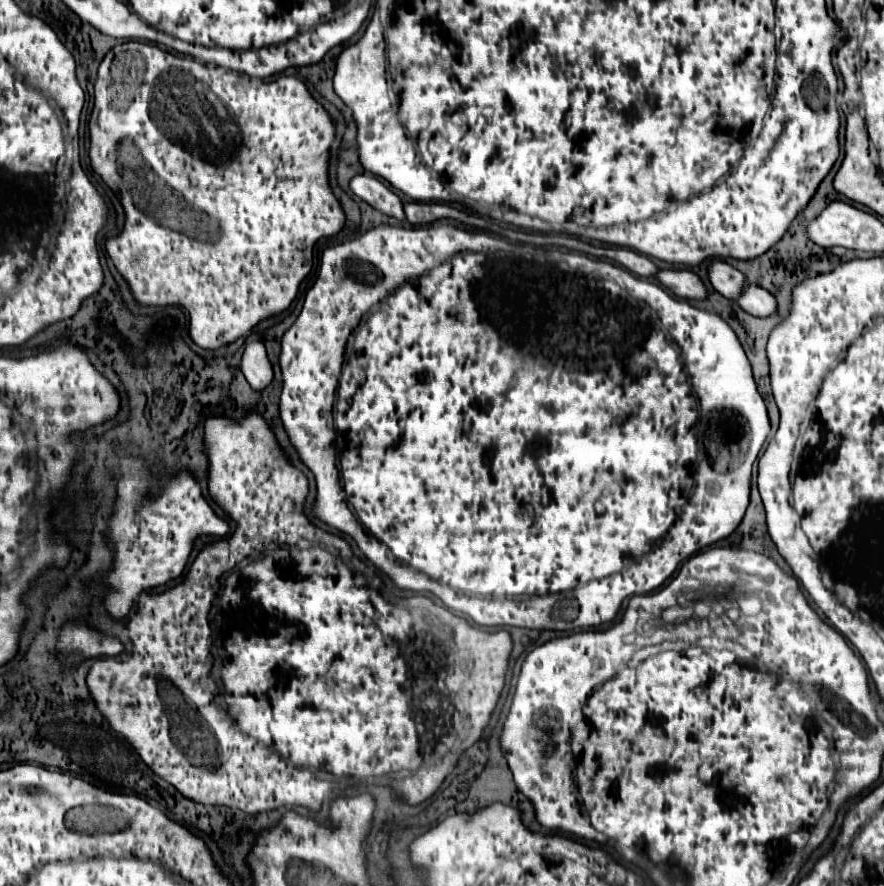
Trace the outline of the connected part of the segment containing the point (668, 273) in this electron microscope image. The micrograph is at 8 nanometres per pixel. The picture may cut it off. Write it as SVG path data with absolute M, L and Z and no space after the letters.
M659 270L657 280L675 296L687 300L707 300L707 288L691 270Z

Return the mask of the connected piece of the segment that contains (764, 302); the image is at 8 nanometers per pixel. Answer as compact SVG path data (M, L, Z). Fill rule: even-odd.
M749 284L743 290L743 296L737 300L737 304L745 312L749 312L753 316L759 316L759 318L773 316L777 312L777 300L775 300L775 296L769 294L765 288L755 286L755 284Z

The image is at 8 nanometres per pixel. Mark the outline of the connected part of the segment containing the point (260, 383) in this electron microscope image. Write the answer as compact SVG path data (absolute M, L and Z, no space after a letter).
M249 342L241 358L241 370L255 392L263 392L273 380L273 368L269 364L263 342Z

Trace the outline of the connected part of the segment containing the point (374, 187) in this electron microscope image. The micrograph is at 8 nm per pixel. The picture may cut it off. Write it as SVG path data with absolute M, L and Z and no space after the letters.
M355 176L351 180L349 188L353 190L355 196L365 200L373 208L377 208L379 212L383 212L383 214L387 214L395 220L401 220L401 222L405 220L401 198L395 192L391 192L389 188L385 188L385 184L379 182L377 178L373 178L373 176Z

